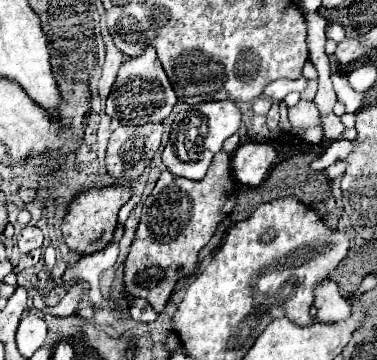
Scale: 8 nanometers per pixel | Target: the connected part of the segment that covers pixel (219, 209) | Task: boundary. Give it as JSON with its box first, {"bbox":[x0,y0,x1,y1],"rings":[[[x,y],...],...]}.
{"bbox":[124,152,236,314],"rings":[[[218,152],[206,172],[206,176],[198,182],[178,178],[170,174],[168,170],[160,174],[156,188],[150,192],[150,196],[144,202],[142,208],[142,218],[134,236],[134,242],[130,246],[130,254],[124,262],[124,288],[128,294],[136,298],[144,298],[152,304],[152,308],[160,314],[176,286],[176,282],[184,276],[188,276],[196,264],[198,264],[198,252],[210,242],[216,226],[226,218],[236,204],[236,190],[234,190],[234,180],[230,172],[230,154]]]}

